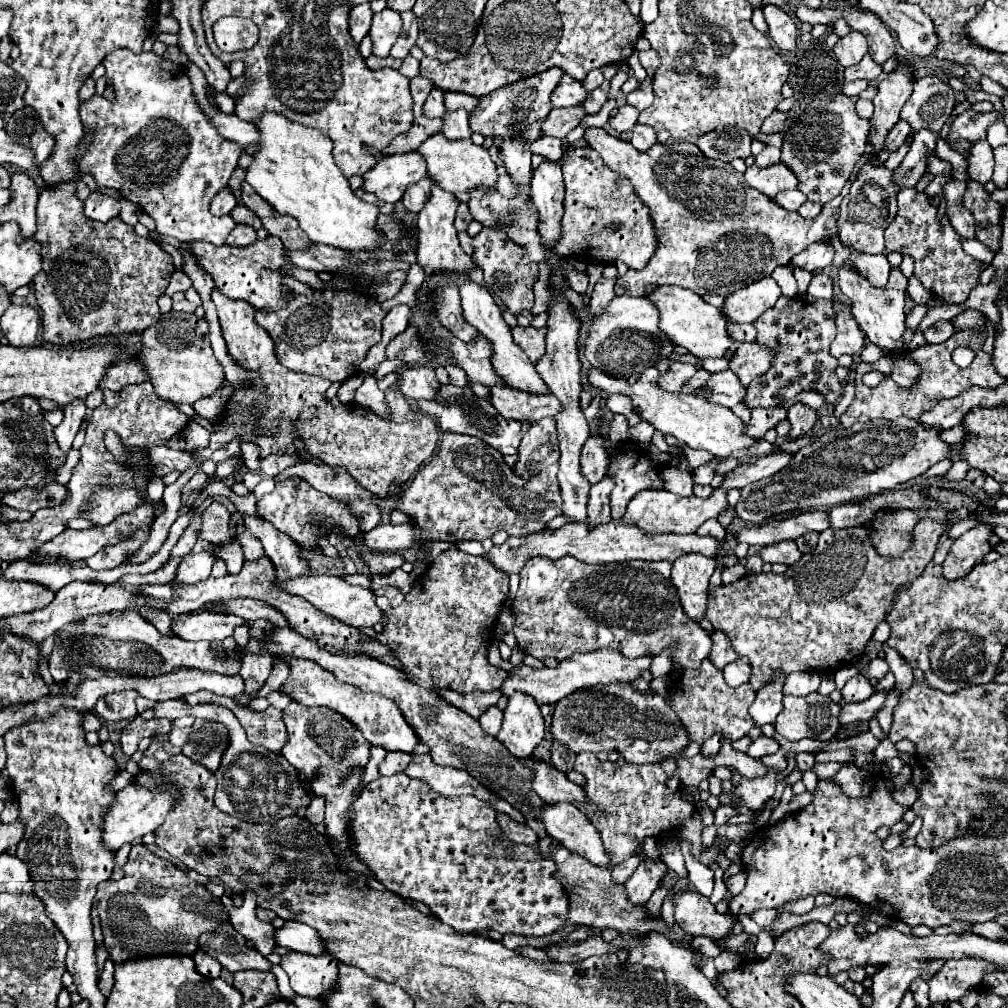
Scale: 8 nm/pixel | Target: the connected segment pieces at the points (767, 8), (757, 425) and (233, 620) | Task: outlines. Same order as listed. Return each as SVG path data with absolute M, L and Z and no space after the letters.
M764 5L764 17L770 27L770 39L774 41L774 45L780 51L792 51L796 47L796 35L798 35L792 15L784 13L776 5Z
M782 405L768 407L768 409L752 409L752 419L746 425L746 433L752 433L752 437L764 437L764 433L778 425L778 421L788 417L788 409Z
M196 609L190 615L182 615L180 621L172 621L172 631L186 641L222 643L224 639L234 637L234 629L240 625L244 625L244 619L236 615Z

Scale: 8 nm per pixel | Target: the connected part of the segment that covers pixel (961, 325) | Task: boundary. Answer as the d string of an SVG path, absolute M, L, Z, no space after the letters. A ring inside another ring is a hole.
M966 309L964 313L956 315L952 319L952 323L956 325L956 331L960 331L960 329L974 329L974 327L984 329L984 317L976 309Z

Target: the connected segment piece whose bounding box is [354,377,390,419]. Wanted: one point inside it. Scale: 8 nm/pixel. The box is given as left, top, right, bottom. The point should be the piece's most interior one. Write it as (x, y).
(368, 395)

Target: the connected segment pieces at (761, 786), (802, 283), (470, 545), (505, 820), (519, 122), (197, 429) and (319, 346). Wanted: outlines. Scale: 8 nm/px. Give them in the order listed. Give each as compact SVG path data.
M768 767L766 775L762 775L762 777L756 777L756 779L744 779L742 777L736 791L740 793L740 797L744 797L744 801L742 803L732 801L732 797L726 797L726 793L722 793L720 803L722 805L734 805L734 807L746 805L746 807L758 811L762 807L762 803L774 795L776 783L778 783L778 773L780 773L780 769Z
M794 267L794 277L796 277L796 281L798 281L798 293L802 295L802 293L808 291L808 285L810 285L810 281L812 281L814 275L812 275L810 271L806 271L806 269Z
M462 541L462 543L456 543L456 545L458 545L458 549L462 549L466 553L472 553L472 555L485 557L487 554L479 541Z
M498 813L496 815L500 829L506 833L506 837L514 843L522 843L522 845L534 845L538 841L538 835L528 827L528 825L520 825L516 823L512 817L508 817L506 813Z
M552 67L546 73L538 73L526 79L520 79L516 83L504 85L500 89L496 89L494 93L490 93L488 97L480 99L480 109L476 109L476 113L470 113L470 125L474 133L482 133L482 135L494 135L494 137L504 137L504 143L500 145L502 149L502 161L508 169L508 173L512 173L512 179L516 181L516 185L520 185L520 193L530 191L530 157L532 153L528 151L528 145L532 141L536 141L542 133L540 133L540 125L544 121L544 117L550 113L552 103L550 103L550 95L556 89L556 85L560 83L564 71L560 67Z
M190 421L188 423L188 429L184 429L182 436L186 439L187 446L185 451L188 453L208 447L210 433L202 425L198 425L196 421Z
M314 291L312 297L306 295L292 295L292 305L282 309L280 313L256 313L256 323L268 331L268 335L276 343L276 357L278 361L292 371L320 375L330 381L344 381L358 373L358 365L366 357L368 349L382 339L382 319L384 311L380 305L370 297L352 297L346 293L334 291Z

